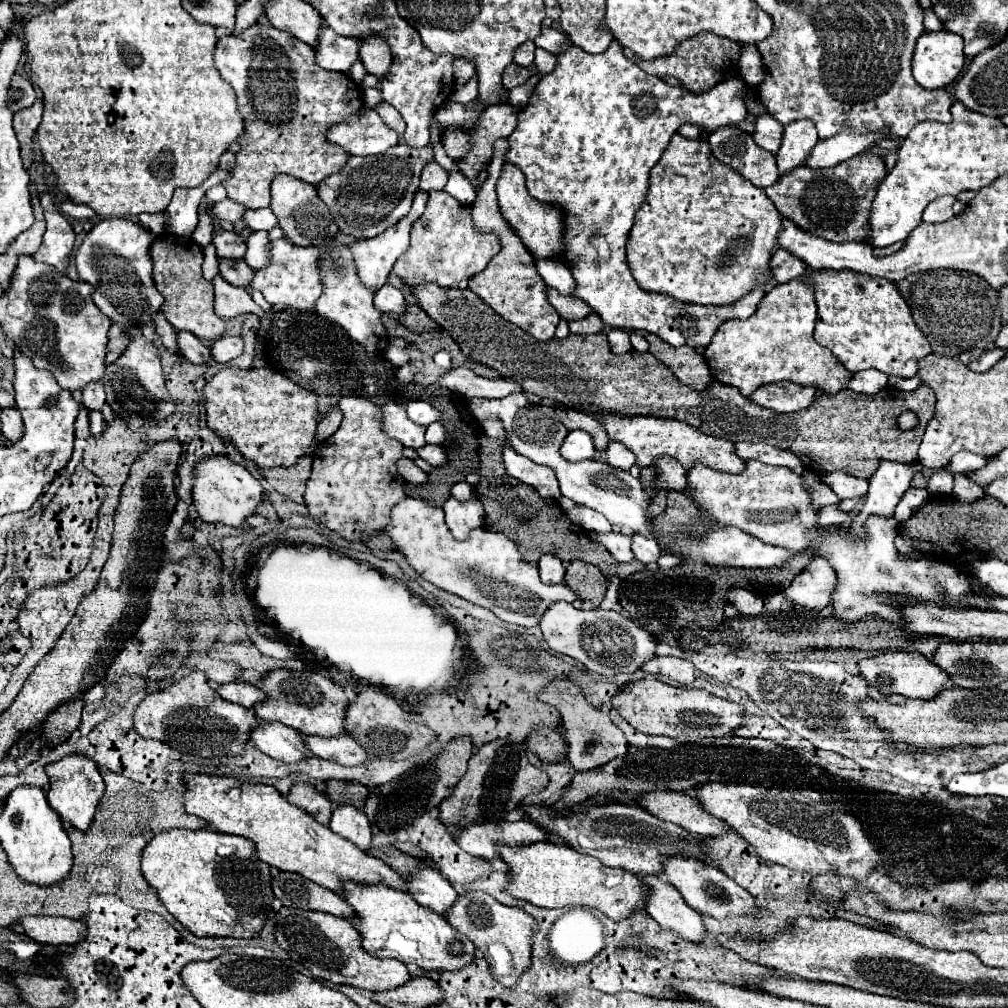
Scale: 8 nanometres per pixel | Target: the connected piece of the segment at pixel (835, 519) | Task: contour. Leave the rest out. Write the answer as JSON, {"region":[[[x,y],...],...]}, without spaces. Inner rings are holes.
{"region":[[[828,505],[828,507],[824,507],[820,511],[820,519],[818,521],[820,521],[822,527],[828,527],[828,525],[846,525],[848,517],[850,517],[850,513],[840,511],[836,505]]]}

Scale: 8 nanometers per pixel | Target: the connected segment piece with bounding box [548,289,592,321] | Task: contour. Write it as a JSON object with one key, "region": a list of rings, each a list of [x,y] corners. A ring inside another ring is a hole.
{"region":[[[550,289],[548,301],[564,321],[574,321],[574,319],[588,317],[590,311],[592,311],[590,305],[586,305],[582,299],[574,297],[574,295],[560,295],[560,293],[556,293],[556,289]]]}

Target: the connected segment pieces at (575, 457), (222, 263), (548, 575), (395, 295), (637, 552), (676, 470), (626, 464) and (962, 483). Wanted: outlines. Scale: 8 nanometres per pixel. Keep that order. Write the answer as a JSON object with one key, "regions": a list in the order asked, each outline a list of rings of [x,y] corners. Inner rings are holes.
{"regions":[[[[580,429],[576,431],[570,431],[566,441],[562,443],[562,449],[560,449],[562,457],[566,457],[568,461],[584,461],[584,459],[594,459],[594,443],[592,443],[592,437]]],[[[218,257],[218,269],[220,269],[220,275],[232,283],[232,285],[242,285],[248,289],[248,283],[250,283],[250,277],[254,277],[252,269],[246,265],[244,259],[222,259]]],[[[542,555],[540,563],[540,577],[544,583],[562,583],[564,581],[564,565],[558,557],[554,555]]],[[[386,283],[382,289],[376,291],[376,301],[374,305],[382,311],[382,313],[388,313],[392,315],[394,319],[398,319],[404,311],[406,311],[406,305],[404,305],[404,295],[392,287],[390,283]]],[[[636,533],[636,535],[632,537],[632,553],[634,553],[634,557],[636,557],[638,561],[642,561],[642,563],[656,561],[656,559],[662,555],[658,541],[652,539],[652,537],[644,537],[644,535],[640,535],[640,533]]],[[[660,457],[654,463],[656,471],[656,495],[652,497],[652,515],[660,515],[666,509],[666,499],[670,491],[684,491],[686,489],[686,475],[682,473],[684,467],[680,461],[672,457]]],[[[612,441],[608,445],[608,449],[602,451],[602,461],[610,463],[612,467],[618,467],[618,469],[630,469],[636,463],[636,455],[624,443]]],[[[956,475],[954,477],[954,491],[952,495],[960,501],[974,501],[984,495],[984,489],[976,483],[972,483],[966,475]]]]}

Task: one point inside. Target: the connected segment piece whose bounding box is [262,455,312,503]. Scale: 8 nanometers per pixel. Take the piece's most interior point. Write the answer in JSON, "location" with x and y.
{"location":[289,481]}

